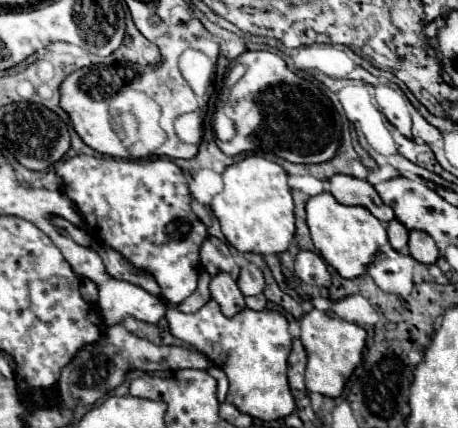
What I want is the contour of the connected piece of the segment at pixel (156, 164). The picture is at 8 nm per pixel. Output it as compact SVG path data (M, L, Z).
M76 155L56 163L56 175L64 181L64 193L74 201L88 233L122 253L136 269L154 275L162 289L162 299L170 305L182 303L196 291L200 273L200 245L208 237L204 223L190 209L190 189L178 165L170 159L112 159Z

